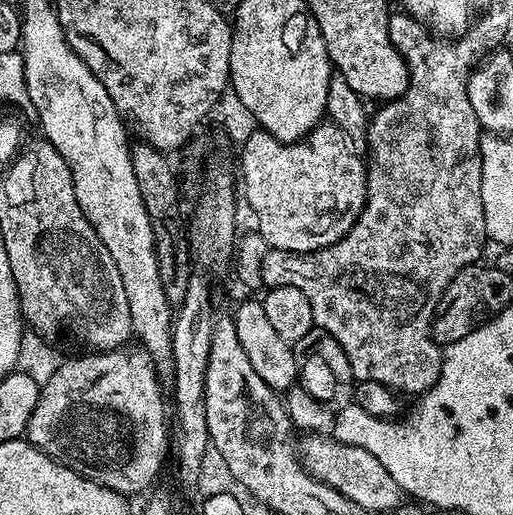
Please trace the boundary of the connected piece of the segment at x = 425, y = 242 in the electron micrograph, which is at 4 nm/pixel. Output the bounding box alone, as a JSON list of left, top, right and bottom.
[262,111,488,395]

